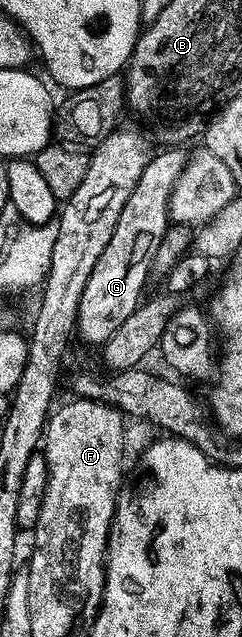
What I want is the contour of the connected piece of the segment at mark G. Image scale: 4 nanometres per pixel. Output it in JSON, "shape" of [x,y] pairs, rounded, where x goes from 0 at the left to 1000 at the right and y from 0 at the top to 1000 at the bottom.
{"shape":[[[682,232],[669,237],[669,242],[636,240],[607,264],[591,264],[591,276],[574,276],[558,301],[541,301],[525,320],[508,320],[475,364],[459,364],[459,377],[442,377],[426,402],[393,408],[360,452],[343,452],[314,523],[335,524],[339,534],[372,537],[388,546],[413,546],[442,534],[459,534],[492,509],[508,509],[508,502],[525,502],[525,496],[541,496],[541,490],[558,490],[583,479],[583,460],[599,455],[599,443],[620,441],[616,429],[640,408],[640,394],[657,391],[657,377],[674,377],[674,364],[690,364],[707,353],[698,309],[760,267],[773,242],[748,232]]]}

